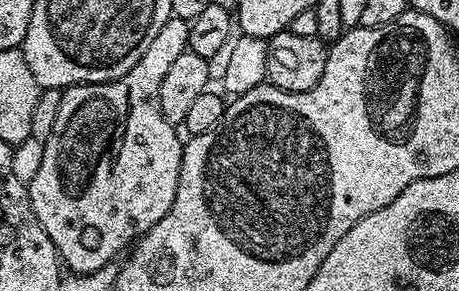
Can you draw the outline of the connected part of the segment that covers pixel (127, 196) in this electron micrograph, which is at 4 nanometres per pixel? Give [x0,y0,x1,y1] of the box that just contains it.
[28,16,189,274]

